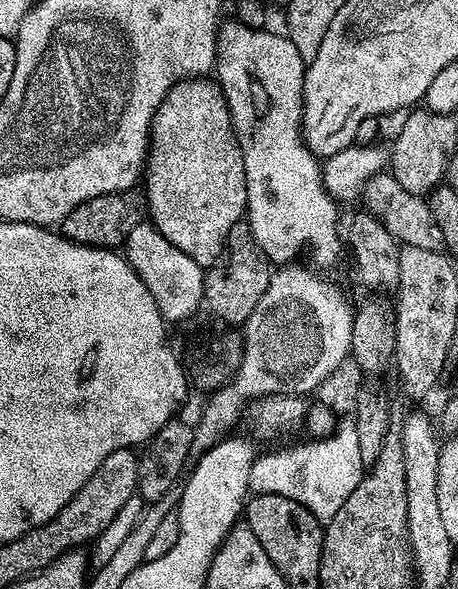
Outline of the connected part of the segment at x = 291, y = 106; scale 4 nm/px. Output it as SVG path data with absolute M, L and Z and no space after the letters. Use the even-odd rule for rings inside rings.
M240 21L222 22L217 28L217 61L215 64L215 79L221 84L221 91L225 95L225 100L229 106L229 112L233 118L233 129L237 132L237 140L243 153L243 165L247 173L247 222L253 231L253 236L257 238L257 244L265 250L265 256L269 258L270 264L289 265L300 251L305 251L310 247L313 250L313 259L321 267L329 267L341 255L341 243L337 240L337 210L338 204L329 196L325 190L324 183L321 182L322 164L318 156L309 152L309 146L301 138L301 114L303 113L303 85L305 84L305 70L307 61L299 57L299 49L289 39L288 34L272 35L269 29L258 29L247 27Z

